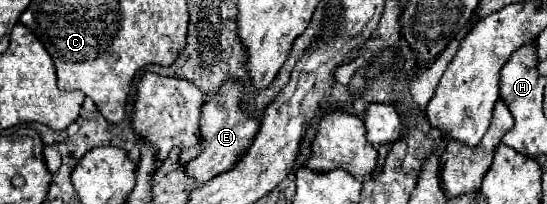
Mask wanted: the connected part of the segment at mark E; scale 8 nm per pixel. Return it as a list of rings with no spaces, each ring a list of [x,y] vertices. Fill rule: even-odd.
[[[227,82],[221,86],[219,94],[211,96],[207,100],[207,104],[203,104],[203,108],[201,108],[199,132],[201,132],[201,140],[203,140],[203,144],[201,144],[203,150],[195,160],[191,160],[185,166],[187,174],[195,180],[197,186],[203,186],[205,182],[215,178],[217,174],[231,170],[237,164],[237,160],[247,152],[247,148],[253,142],[253,136],[259,130],[259,120],[249,118],[239,108],[239,94],[241,94],[241,86],[235,82]]]

